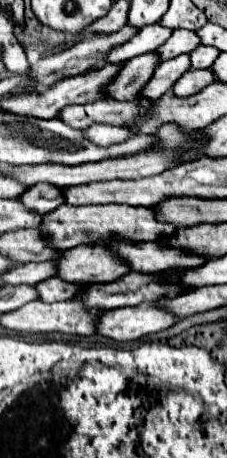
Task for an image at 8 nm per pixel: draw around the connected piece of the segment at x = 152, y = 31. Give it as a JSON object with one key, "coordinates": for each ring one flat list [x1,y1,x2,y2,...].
{"coordinates":[[159,22,157,24,151,24,151,26,143,26,131,40,115,46,105,56,105,62,103,64,121,64,121,62,127,62,127,60,131,60,135,56,147,54,147,52,155,50,157,46,161,46,171,36,171,32,173,30,163,28]]}

